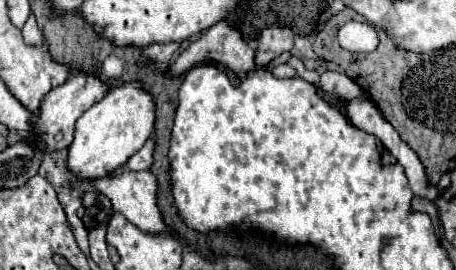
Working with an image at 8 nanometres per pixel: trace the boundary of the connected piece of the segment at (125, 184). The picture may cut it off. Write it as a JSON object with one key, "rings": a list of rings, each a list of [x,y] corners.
{"rings":[[[129,171],[129,173],[113,173],[101,179],[91,181],[103,195],[107,195],[113,203],[113,209],[125,215],[133,225],[149,233],[169,233],[169,227],[163,223],[163,217],[157,207],[157,181],[151,171]]]}

